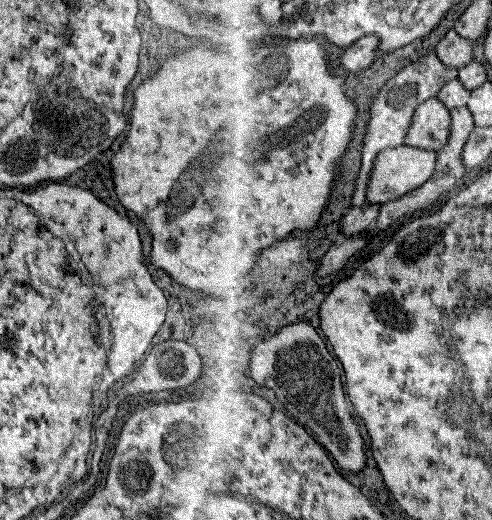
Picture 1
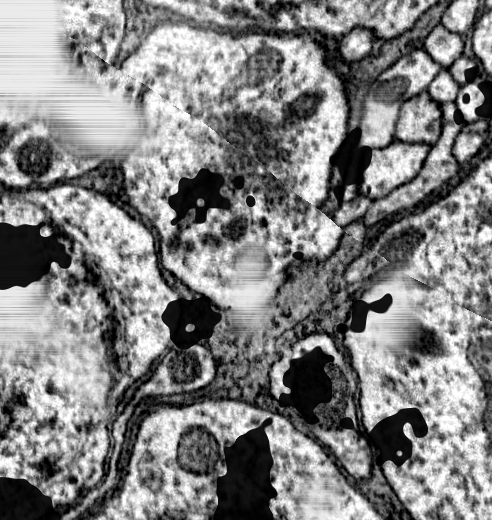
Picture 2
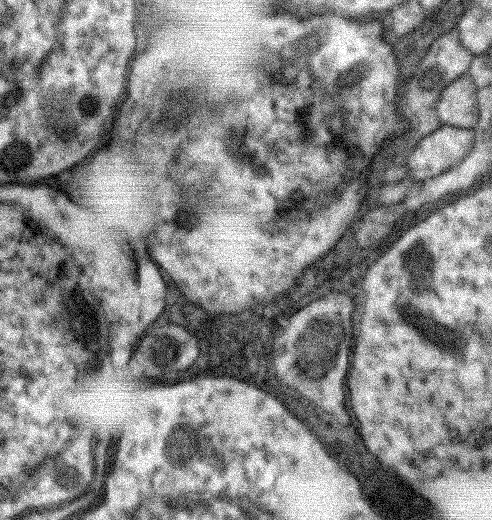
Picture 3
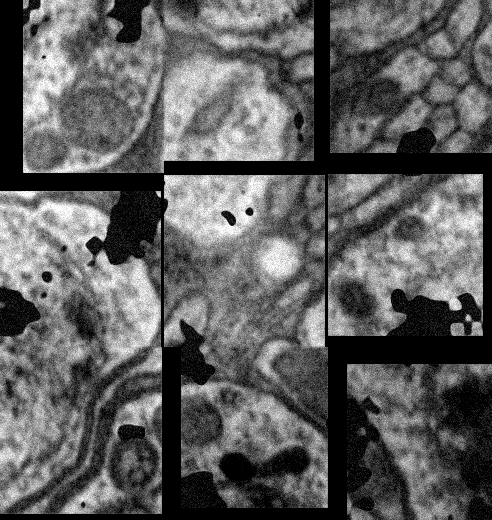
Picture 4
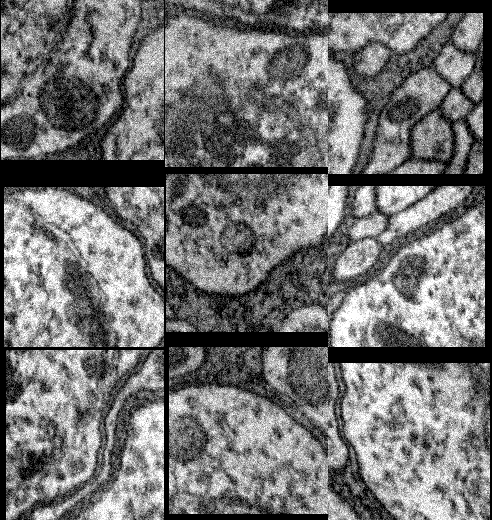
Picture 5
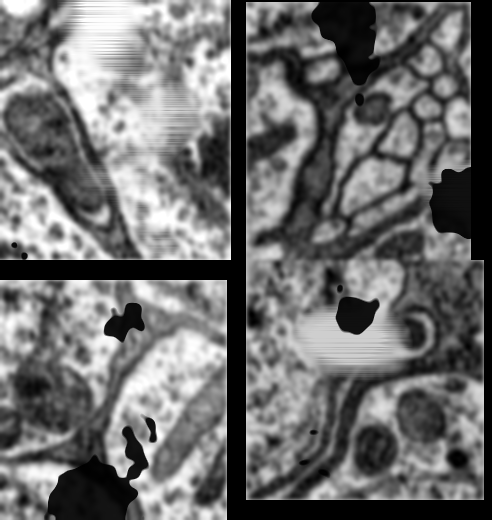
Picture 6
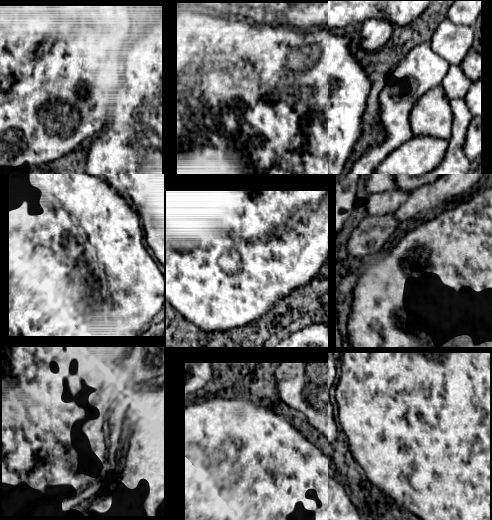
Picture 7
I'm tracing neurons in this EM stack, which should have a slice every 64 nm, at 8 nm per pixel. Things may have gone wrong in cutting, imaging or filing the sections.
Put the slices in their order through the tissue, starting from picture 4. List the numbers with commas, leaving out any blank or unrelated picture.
4, 6, 1, 2, 5, 7, 3

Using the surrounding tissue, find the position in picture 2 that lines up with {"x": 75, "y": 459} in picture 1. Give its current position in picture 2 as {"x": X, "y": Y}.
{"x": 91, "y": 461}

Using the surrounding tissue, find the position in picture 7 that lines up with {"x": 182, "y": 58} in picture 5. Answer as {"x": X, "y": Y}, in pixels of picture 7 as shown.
{"x": 188, "y": 60}

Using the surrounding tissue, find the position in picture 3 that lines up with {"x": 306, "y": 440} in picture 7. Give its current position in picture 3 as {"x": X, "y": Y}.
{"x": 295, "y": 417}

